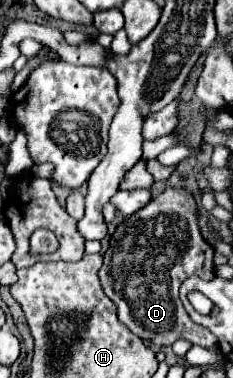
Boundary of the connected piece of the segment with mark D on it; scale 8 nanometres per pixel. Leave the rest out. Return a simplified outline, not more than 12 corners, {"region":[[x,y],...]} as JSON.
{"region":[[167,188],[117,226],[99,278],[153,346],[213,348],[185,278],[211,280],[193,196]]}

